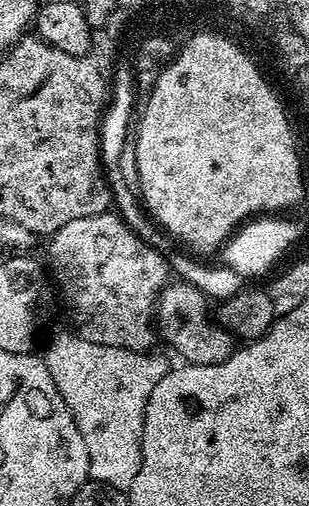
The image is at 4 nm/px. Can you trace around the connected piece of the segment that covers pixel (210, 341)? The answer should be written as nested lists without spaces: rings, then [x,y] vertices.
[[[180,279],[172,280],[159,293],[155,302],[155,321],[157,333],[163,337],[183,356],[182,360],[189,365],[212,365],[229,359],[237,348],[236,338],[222,328],[207,310],[209,298],[197,287]]]

